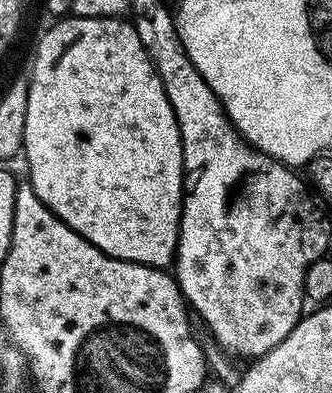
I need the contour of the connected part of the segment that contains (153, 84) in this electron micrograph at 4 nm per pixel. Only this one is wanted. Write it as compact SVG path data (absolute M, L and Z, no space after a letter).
M65 16L51 24L53 26L41 36L40 43L36 46L36 55L32 58L32 74L28 78L26 132L22 151L22 158L28 161L27 181L34 188L38 200L42 200L42 204L49 206L70 229L97 246L103 254L143 266L153 266L159 270L171 267L176 256L176 246L180 243L180 213L184 207L186 167L178 120L166 96L166 88L162 88L162 80L150 56L146 56L146 48L142 48L142 40L138 40L138 32L131 21L124 18L86 20Z

